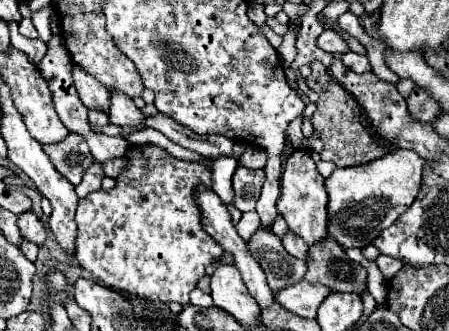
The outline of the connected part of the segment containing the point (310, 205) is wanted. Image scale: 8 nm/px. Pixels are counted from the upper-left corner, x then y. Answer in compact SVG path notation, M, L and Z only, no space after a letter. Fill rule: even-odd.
M300 150L300 154L290 154L284 162L278 212L286 220L288 228L296 232L296 236L304 238L308 246L320 244L322 240L326 240L328 236L328 196L324 192L324 178L316 170L316 164L306 150Z

